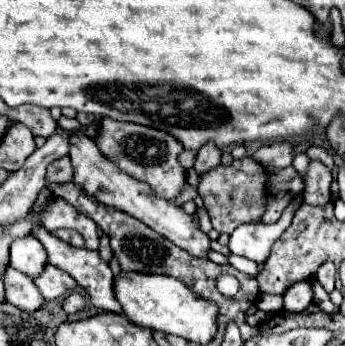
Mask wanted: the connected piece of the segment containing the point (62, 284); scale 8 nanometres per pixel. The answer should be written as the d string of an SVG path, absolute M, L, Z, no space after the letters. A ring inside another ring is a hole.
M45 265L43 271L33 279L33 283L39 289L39 293L45 297L45 301L57 299L65 295L65 291L77 287L75 279L55 265Z

